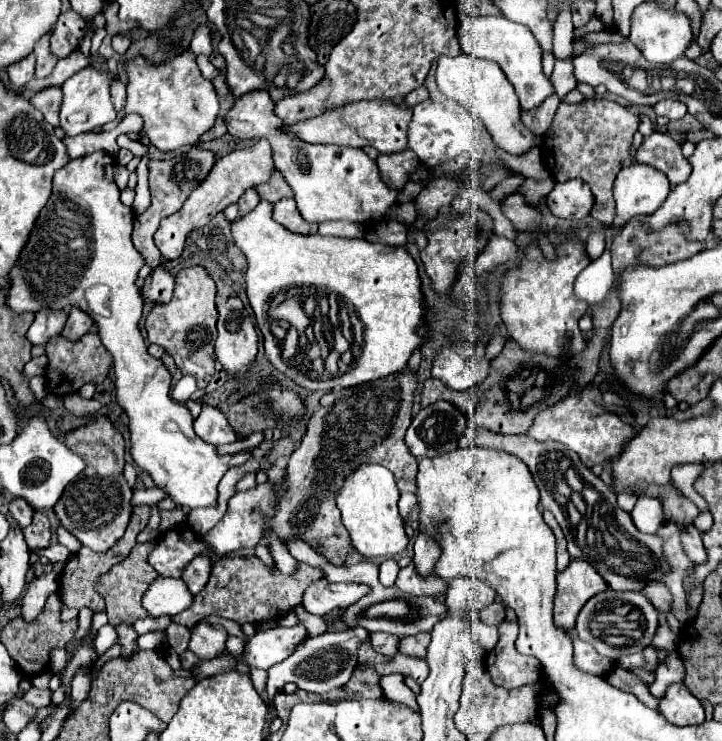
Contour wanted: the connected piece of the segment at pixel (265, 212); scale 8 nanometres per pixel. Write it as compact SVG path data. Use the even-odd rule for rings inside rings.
M260 201L256 209L248 215L232 221L232 239L236 247L246 255L246 291L248 301L254 309L258 327L264 335L264 349L268 361L290 377L296 385L316 391L330 391L334 387L354 387L366 381L374 381L396 373L406 367L412 351L422 343L420 325L424 311L420 307L420 277L416 261L408 255L404 247L392 247L384 243L370 243L366 239L350 237L324 237L324 235L298 235L282 227L272 217L272 203ZM308 285L314 289L328 289L342 295L354 305L362 325L364 325L364 345L360 355L352 363L352 369L324 381L306 377L294 367L288 367L280 357L280 347L270 331L268 323L268 299L272 293L294 287Z

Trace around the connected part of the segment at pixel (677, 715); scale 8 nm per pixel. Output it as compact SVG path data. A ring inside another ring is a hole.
M684 685L668 687L660 701L660 711L674 725L698 725L704 721L704 709L700 701Z

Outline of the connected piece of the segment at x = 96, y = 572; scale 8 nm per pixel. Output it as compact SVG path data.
M140 505L140 507L134 507L132 509L132 519L130 519L130 525L126 529L126 533L116 541L114 547L110 547L106 553L94 553L86 547L82 547L76 555L72 555L72 559L64 565L62 573L60 573L60 585L64 589L64 601L66 605L74 607L74 609L82 609L82 607L92 607L94 611L102 611L104 609L104 597L96 591L96 583L98 579L116 563L124 561L128 557L128 553L132 551L132 547L136 545L136 535L146 527L150 519L150 505Z

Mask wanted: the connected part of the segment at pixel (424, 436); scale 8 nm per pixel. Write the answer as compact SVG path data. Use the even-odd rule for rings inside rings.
M436 401L430 407L424 407L418 415L412 417L412 423L406 431L406 447L408 451L416 457L416 459L424 459L424 457L438 457L444 453L450 453L454 449L458 449L458 441L460 437L466 433L466 429L470 427L470 421L466 419L466 415L450 401Z

